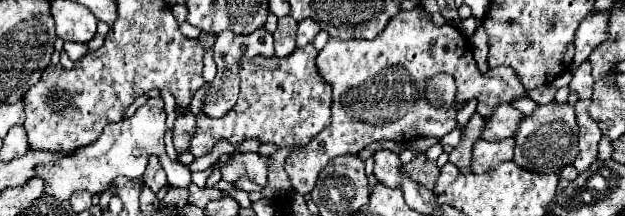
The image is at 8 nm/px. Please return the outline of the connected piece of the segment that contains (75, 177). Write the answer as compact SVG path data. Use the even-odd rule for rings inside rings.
M152 98L142 108L138 108L132 118L122 120L118 124L106 124L104 134L92 144L78 148L72 154L66 154L60 160L54 160L50 164L40 164L34 170L36 170L36 176L44 180L44 192L48 196L54 196L58 200L68 200L72 192L76 190L88 190L90 194L102 194L110 186L110 182L116 180L118 176L140 178L146 170L148 156L156 154L162 162L162 168L168 174L168 184L178 186L178 188L188 188L190 170L188 166L174 162L166 156L164 132L166 132L164 102L162 98Z

